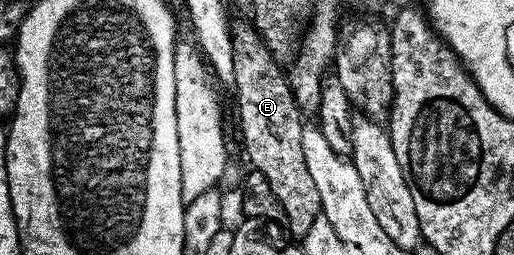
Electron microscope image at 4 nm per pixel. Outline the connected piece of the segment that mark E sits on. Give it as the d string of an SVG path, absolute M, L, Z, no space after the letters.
M245 22L232 29L233 44L234 44L234 80L233 88L237 90L237 120L241 123L241 140L245 143L245 152L249 155L249 160L252 167L259 174L263 174L267 178L267 182L271 182L271 190L275 190L275 198L279 198L279 206L283 206L283 214L285 219L283 221L284 227L289 227L289 232L294 238L300 238L307 234L307 230L311 230L311 225L315 223L315 218L322 215L321 199L319 198L319 189L315 187L315 181L311 178L311 170L307 170L307 158L303 158L303 134L301 133L303 127L303 113L301 107L297 105L296 100L293 98L293 88L288 83L288 77L284 72L284 69L280 66L280 63L274 58L272 54L267 50L266 44L262 41L262 38L257 33L257 29L250 23Z

